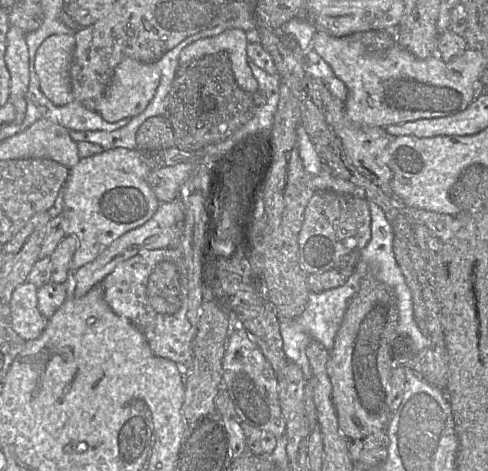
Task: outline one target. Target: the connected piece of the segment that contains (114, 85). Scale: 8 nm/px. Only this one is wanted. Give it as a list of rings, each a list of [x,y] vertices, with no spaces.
[[[131,58],[124,59],[115,68],[109,85],[97,102],[96,112],[110,123],[139,115],[154,97],[160,78],[161,69],[157,62],[144,63]]]

